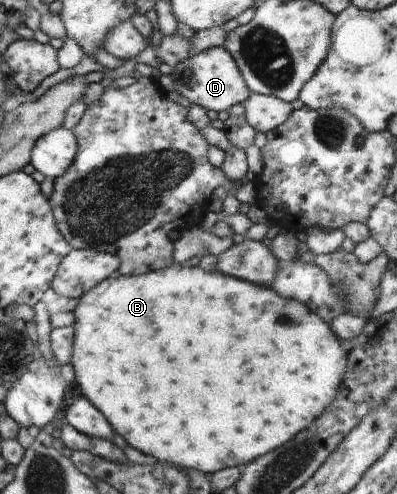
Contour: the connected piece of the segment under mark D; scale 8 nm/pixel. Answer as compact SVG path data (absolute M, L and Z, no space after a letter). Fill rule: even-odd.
M224 46L204 49L179 62L171 72L175 94L185 97L191 104L217 111L229 111L235 104L244 103L252 94L242 78L233 56Z

